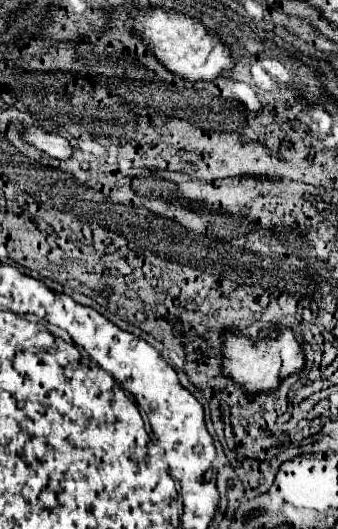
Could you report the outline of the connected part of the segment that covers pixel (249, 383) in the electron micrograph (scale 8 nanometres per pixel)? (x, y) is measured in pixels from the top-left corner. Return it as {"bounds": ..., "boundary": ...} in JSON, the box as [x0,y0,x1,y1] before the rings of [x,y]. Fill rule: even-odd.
{"bounds":[222,329,304,395],"boundary":[[[276,329],[278,337],[268,339],[262,337],[260,341],[250,341],[248,337],[242,337],[234,331],[226,331],[222,335],[224,341],[224,373],[234,379],[234,383],[246,391],[248,395],[260,393],[260,391],[276,391],[278,383],[286,377],[296,373],[304,367],[304,355],[300,345],[296,343],[290,329]]]}

